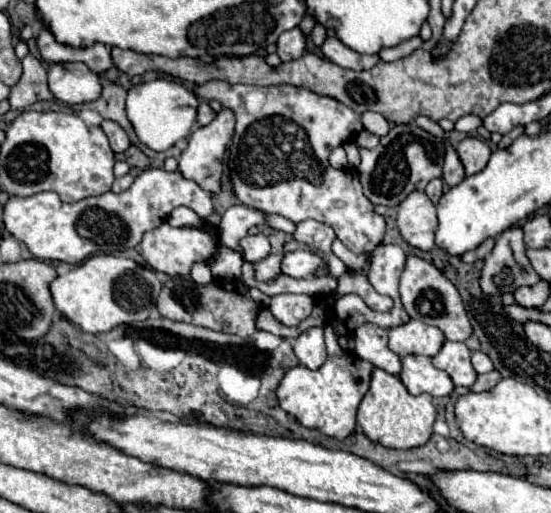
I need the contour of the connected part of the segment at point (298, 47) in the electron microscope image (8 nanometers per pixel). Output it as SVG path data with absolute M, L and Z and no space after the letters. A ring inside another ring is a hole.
M299 28L283 32L277 42L277 54L283 62L297 60L305 52L305 34Z

